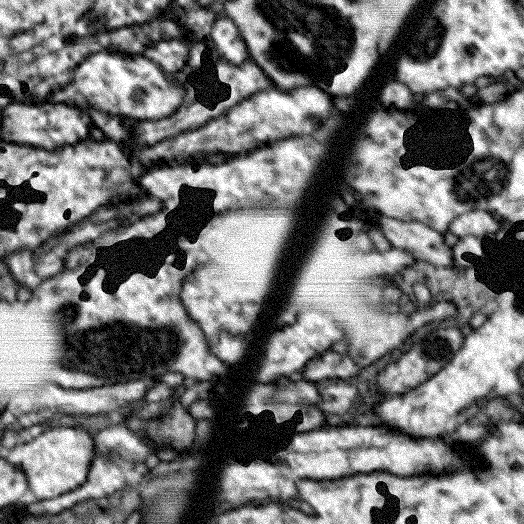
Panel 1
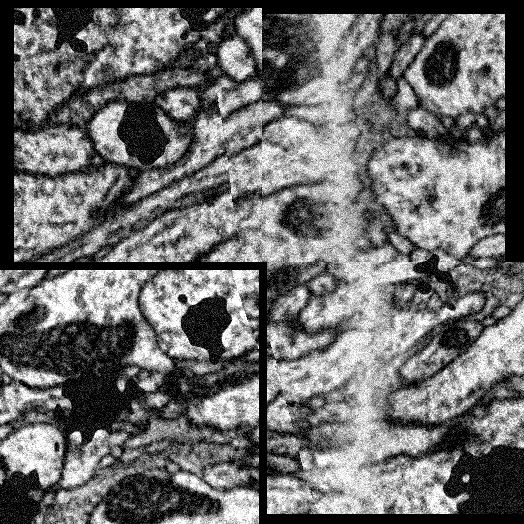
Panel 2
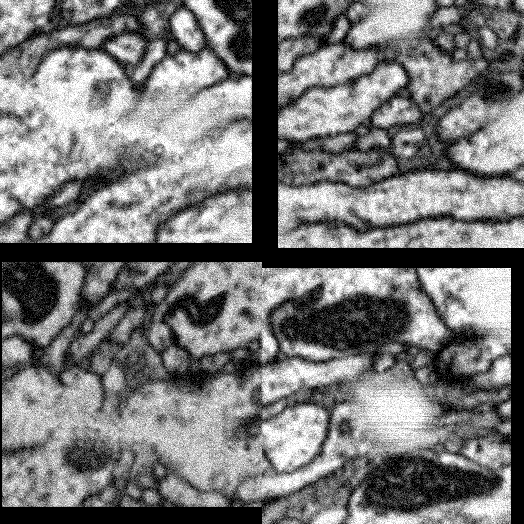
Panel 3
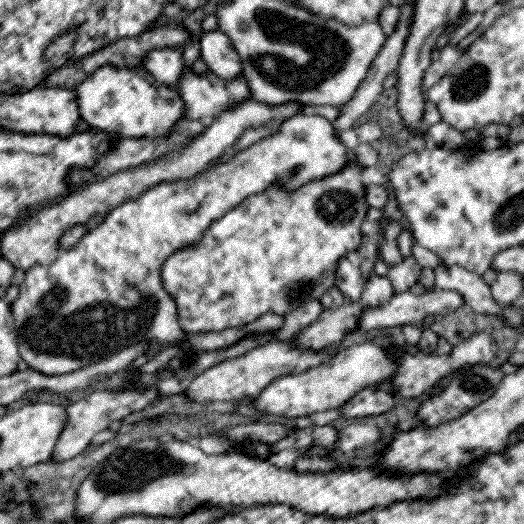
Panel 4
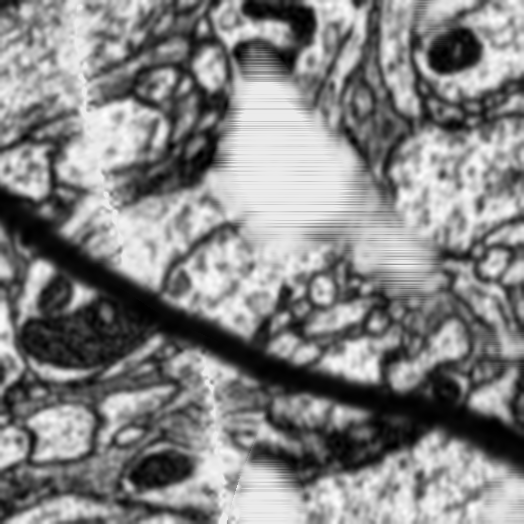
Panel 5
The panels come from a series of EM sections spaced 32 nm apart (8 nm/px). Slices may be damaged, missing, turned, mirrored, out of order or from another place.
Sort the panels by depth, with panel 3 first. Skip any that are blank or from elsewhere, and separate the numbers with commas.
3, 1, 2, 4, 5

